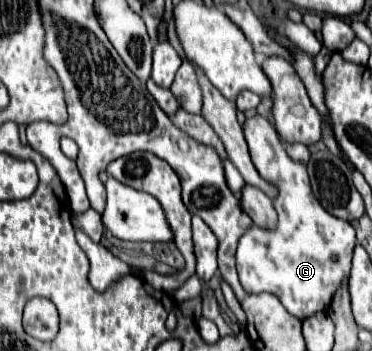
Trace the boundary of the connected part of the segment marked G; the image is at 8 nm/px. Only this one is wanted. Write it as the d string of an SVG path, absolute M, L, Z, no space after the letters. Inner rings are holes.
M258 114L248 118L243 132L258 174L278 188L278 196L274 198L278 224L270 230L252 224L238 240L236 268L240 284L250 294L276 294L292 316L306 320L308 316L330 308L334 292L342 280L350 276L356 232L348 220L334 218L312 196L306 166L288 156L274 126L264 116ZM286 198L288 204L296 204L296 218L284 210ZM332 256L336 256L336 260L332 260Z

